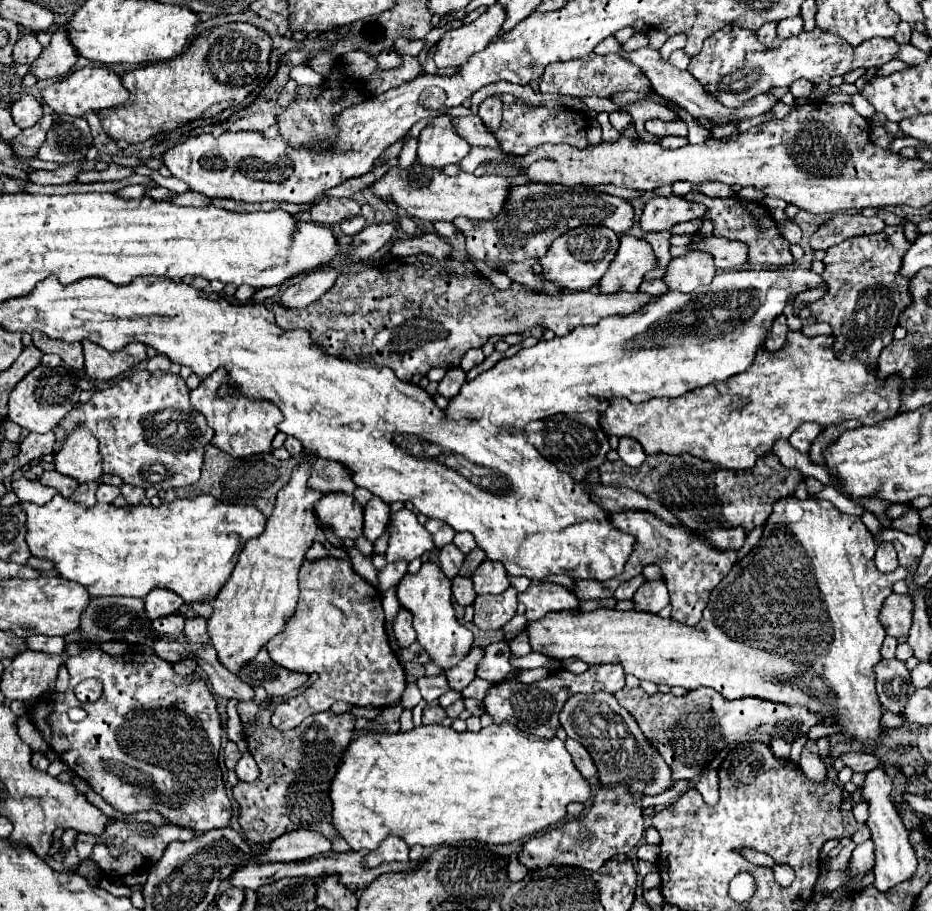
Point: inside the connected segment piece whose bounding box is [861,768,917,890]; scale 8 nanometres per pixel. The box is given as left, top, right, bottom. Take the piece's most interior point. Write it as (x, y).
(895, 861)

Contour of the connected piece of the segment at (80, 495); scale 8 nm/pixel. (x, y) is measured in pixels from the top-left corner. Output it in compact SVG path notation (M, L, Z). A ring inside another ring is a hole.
M83 482L79 486L79 490L69 498L73 502L79 502L79 504L85 504L85 506L93 506L97 500L95 500L95 490L99 488L99 482Z

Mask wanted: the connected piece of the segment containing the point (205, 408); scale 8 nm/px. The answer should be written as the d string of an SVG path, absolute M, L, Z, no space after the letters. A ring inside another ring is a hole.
M217 370L207 380L199 384L199 388L191 390L191 406L201 412L207 420L207 424L215 430L215 436L211 440L211 446L231 454L233 458L247 458L263 452L271 452L271 440L277 434L277 424L283 420L283 414L279 408L275 408L271 402L263 400L247 400L247 398L219 398L217 390L225 380L225 370Z

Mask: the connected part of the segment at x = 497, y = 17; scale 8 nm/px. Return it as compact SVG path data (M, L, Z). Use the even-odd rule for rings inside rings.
M493 4L471 24L463 24L457 30L445 32L439 48L433 54L437 68L463 66L471 54L483 50L483 46L487 46L499 36L503 18L505 10L499 4Z

